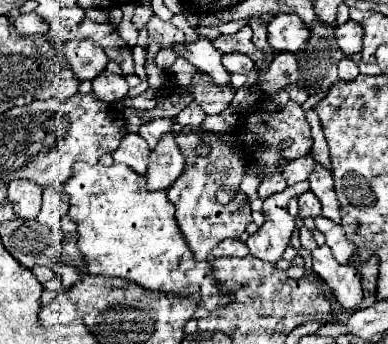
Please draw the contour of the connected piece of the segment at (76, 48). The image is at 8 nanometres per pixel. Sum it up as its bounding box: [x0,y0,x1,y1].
[54,40,108,82]

